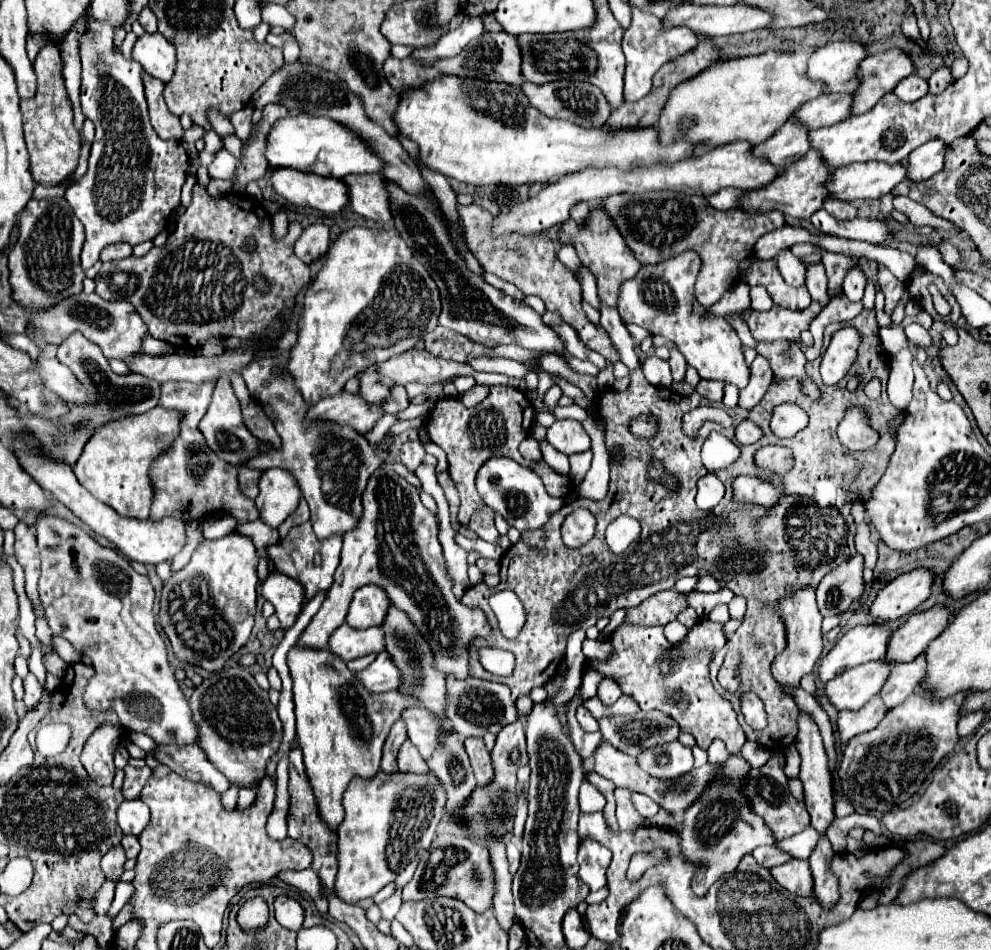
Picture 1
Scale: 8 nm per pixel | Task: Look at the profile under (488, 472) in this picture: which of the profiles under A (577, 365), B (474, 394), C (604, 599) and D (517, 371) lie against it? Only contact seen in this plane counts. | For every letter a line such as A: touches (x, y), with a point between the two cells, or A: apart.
A: apart
B: apart
C: touches (544, 521)
D: apart

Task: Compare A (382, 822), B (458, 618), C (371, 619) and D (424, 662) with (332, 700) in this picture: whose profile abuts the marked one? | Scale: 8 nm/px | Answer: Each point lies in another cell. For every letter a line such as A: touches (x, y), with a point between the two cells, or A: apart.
A: touches (346, 789)
B: touches (310, 647)
C: apart
D: touches (412, 693)

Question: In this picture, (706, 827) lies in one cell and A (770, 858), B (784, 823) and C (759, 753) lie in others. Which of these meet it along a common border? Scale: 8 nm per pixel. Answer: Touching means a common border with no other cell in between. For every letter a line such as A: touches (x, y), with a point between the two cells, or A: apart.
A: touches (762, 845)
B: touches (753, 808)
C: touches (746, 760)

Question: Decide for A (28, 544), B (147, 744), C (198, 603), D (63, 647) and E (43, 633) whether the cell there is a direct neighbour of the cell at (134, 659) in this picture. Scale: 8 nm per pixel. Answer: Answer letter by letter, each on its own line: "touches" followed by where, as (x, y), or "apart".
A: touches (39, 571)
B: touches (145, 734)
C: touches (159, 627)
D: touches (68, 642)
E: touches (48, 625)

